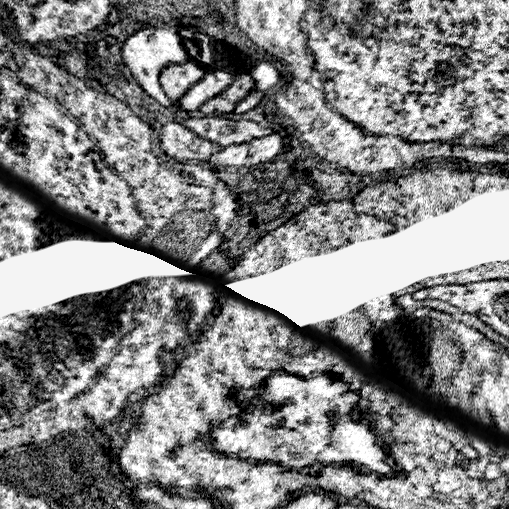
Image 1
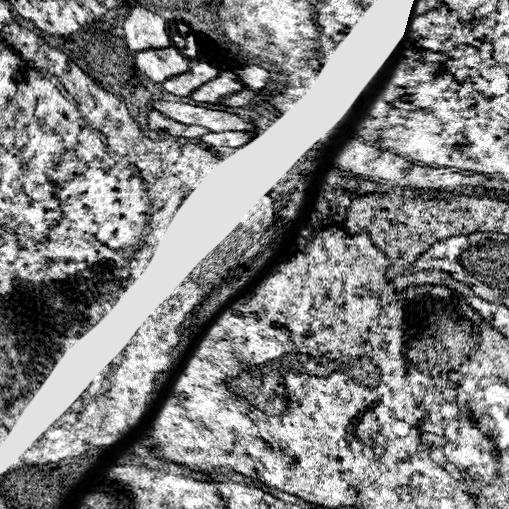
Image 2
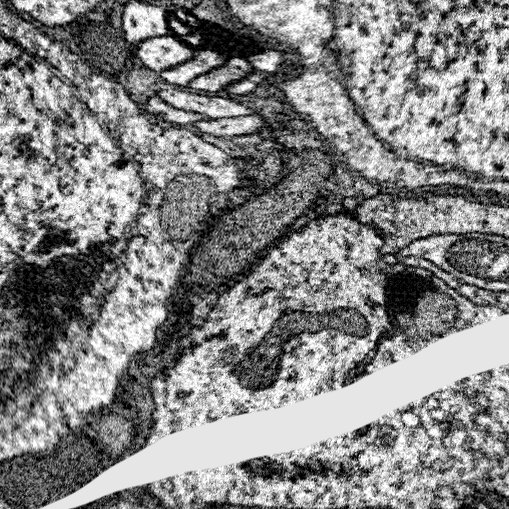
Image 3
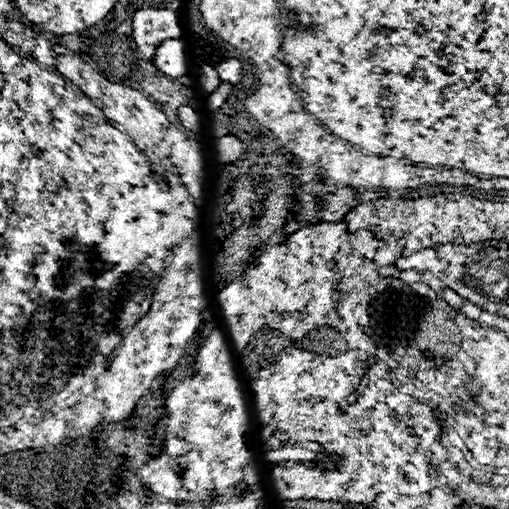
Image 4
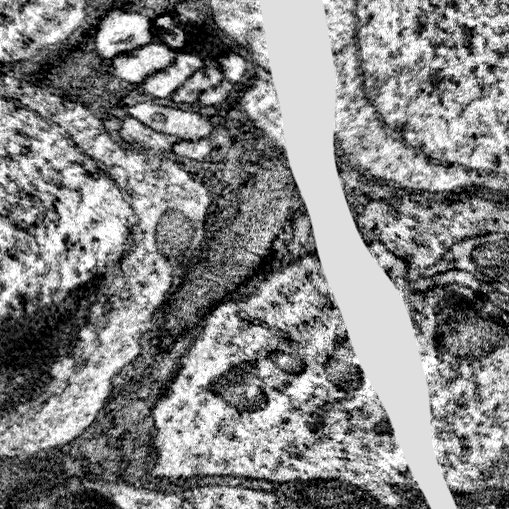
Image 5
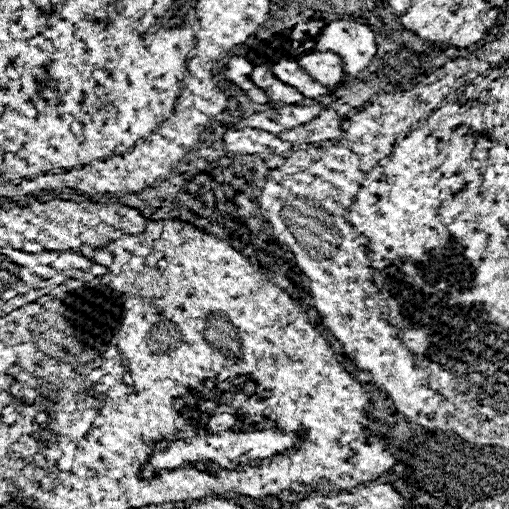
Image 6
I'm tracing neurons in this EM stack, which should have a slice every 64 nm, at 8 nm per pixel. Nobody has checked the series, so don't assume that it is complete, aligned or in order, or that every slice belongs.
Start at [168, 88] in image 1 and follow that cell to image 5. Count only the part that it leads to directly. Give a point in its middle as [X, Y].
[134, 66]

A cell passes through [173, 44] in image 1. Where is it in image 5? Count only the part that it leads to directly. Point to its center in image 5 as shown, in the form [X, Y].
[121, 33]

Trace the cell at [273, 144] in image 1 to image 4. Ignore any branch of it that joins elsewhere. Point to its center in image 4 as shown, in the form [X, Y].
[228, 150]

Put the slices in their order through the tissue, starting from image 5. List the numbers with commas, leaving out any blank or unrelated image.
5, 2, 3, 4, 6, 1

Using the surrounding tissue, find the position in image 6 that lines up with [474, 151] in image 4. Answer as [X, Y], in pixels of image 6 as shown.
[22, 157]

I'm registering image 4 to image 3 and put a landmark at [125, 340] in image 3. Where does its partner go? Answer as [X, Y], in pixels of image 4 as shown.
[148, 361]

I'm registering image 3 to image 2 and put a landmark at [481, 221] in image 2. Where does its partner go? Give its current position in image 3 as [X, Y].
[458, 221]

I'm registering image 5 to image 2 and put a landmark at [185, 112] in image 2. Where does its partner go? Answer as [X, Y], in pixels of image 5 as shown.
[167, 117]

